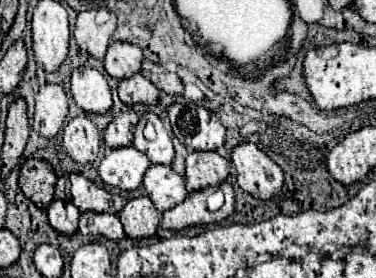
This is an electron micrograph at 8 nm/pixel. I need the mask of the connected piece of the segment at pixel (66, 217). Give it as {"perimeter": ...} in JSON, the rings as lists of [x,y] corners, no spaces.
{"perimeter":[[[56,198],[46,208],[46,212],[54,230],[58,230],[60,234],[76,234],[80,210],[72,202],[62,202],[60,198]]]}

